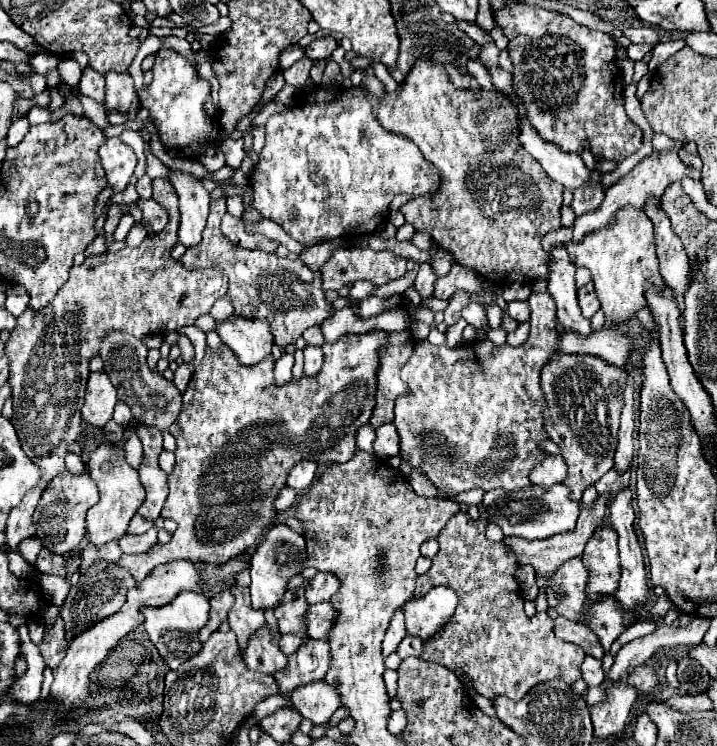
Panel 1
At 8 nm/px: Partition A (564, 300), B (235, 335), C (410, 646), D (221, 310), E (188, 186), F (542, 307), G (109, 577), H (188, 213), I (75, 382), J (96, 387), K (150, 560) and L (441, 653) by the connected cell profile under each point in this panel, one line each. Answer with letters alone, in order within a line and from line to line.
A
B
C
D
E H
F
G
I
J
K
L

